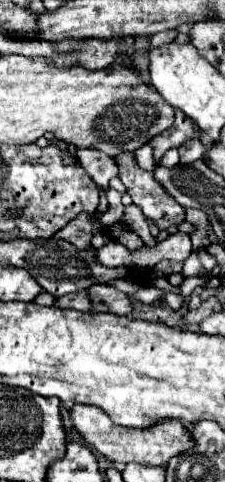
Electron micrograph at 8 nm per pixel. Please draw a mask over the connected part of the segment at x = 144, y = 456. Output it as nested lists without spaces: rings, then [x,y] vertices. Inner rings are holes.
[[[75,404],[69,410],[73,428],[85,438],[85,444],[93,446],[97,452],[101,452],[111,462],[127,464],[127,462],[139,462],[139,464],[151,464],[151,466],[167,466],[167,462],[177,456],[179,452],[185,452],[193,446],[193,440],[187,434],[187,428],[179,420],[167,420],[165,424],[153,424],[153,428],[121,428],[115,426],[105,412],[101,412],[95,406]]]

